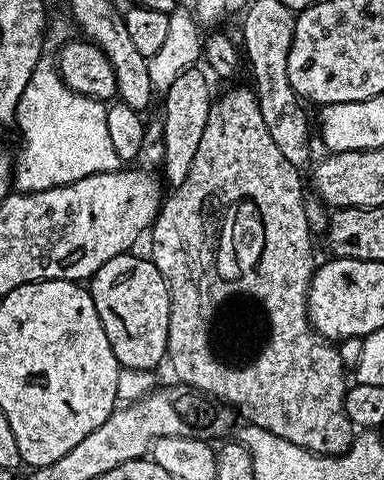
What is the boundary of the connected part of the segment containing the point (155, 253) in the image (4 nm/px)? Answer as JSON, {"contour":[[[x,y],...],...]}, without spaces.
{"contour":[[[245,85],[245,87],[230,88],[221,99],[219,97],[213,102],[207,118],[206,129],[203,130],[202,141],[199,142],[198,149],[195,152],[194,161],[190,164],[190,171],[186,174],[186,181],[183,181],[182,185],[178,185],[174,188],[171,192],[173,195],[170,196],[169,199],[167,196],[167,198],[165,198],[160,204],[160,212],[157,213],[156,220],[153,221],[150,228],[150,236],[152,235],[153,243],[150,258],[152,264],[162,273],[162,277],[166,281],[168,292],[170,293],[170,329],[168,330],[168,353],[166,356],[166,363],[167,366],[172,366],[173,373],[180,378],[177,380],[179,380],[183,386],[201,392],[205,396],[211,397],[213,400],[219,401],[221,404],[235,409],[238,412],[239,418],[241,415],[241,417],[244,418],[244,421],[247,421],[251,426],[257,427],[258,429],[266,429],[270,433],[274,433],[274,437],[282,437],[282,441],[290,441],[294,445],[298,445],[307,451],[312,451],[316,455],[342,455],[347,451],[354,438],[352,419],[348,416],[348,410],[344,408],[344,397],[346,394],[344,374],[346,374],[346,368],[339,350],[337,350],[329,340],[316,334],[316,332],[312,330],[312,323],[308,319],[308,290],[310,289],[312,275],[318,266],[318,259],[315,259],[315,257],[312,256],[313,232],[308,225],[308,218],[306,217],[306,200],[304,200],[304,187],[306,191],[306,183],[305,180],[304,183],[300,180],[300,175],[302,175],[301,168],[290,165],[290,161],[286,161],[286,157],[282,157],[282,152],[278,150],[278,145],[274,145],[274,140],[270,138],[270,132],[266,129],[266,121],[262,121],[262,109],[258,109],[255,90],[248,85]]]}

